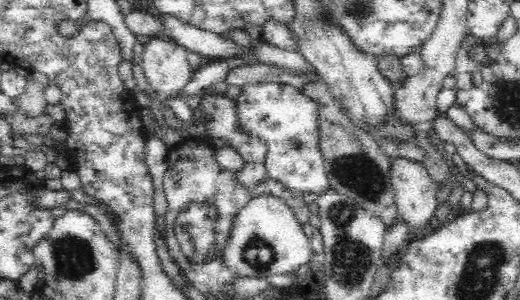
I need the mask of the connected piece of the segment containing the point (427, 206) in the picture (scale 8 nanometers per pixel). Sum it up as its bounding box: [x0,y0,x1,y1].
[390,158,439,237]

